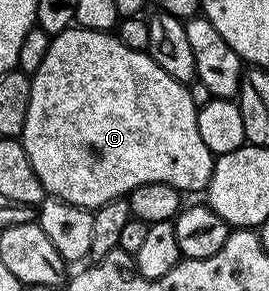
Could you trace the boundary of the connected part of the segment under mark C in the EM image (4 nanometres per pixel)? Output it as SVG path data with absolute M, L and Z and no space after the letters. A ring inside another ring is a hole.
M72 26L66 29L63 33L52 36L49 40L49 48L47 54L44 55L43 61L39 65L39 69L35 69L35 73L31 77L31 101L27 105L27 121L23 121L23 133L19 137L19 141L23 145L23 149L27 153L27 157L31 161L31 169L35 173L35 177L39 177L41 188L46 191L52 198L62 199L71 205L79 205L80 207L88 207L96 209L107 205L107 201L119 199L128 196L130 191L133 191L139 185L151 185L152 183L162 183L163 185L171 185L176 191L188 193L188 191L204 192L213 175L213 165L215 157L207 149L207 145L203 145L203 137L199 137L199 125L197 124L197 108L191 101L191 93L188 86L179 81L175 81L175 77L171 77L171 73L163 73L163 69L159 69L159 65L155 65L155 61L149 56L148 51L136 51L135 49L127 49L127 45L123 45L123 41L117 38L116 34L108 31L92 31L86 27Z

